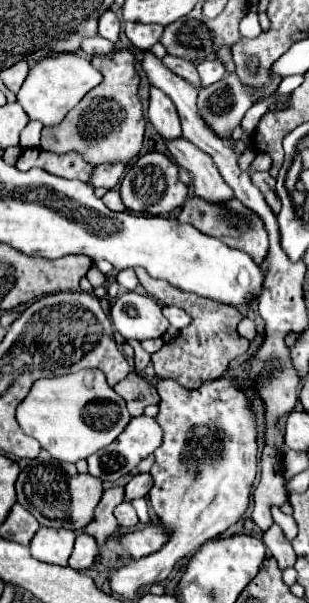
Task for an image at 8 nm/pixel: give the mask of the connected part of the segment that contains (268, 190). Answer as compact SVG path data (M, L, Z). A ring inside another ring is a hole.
M250 172L250 178L252 178L252 182L260 188L260 192L264 194L266 204L272 208L272 212L278 214L278 212L280 212L280 200L278 200L276 190L274 190L276 180L274 180L268 172Z

